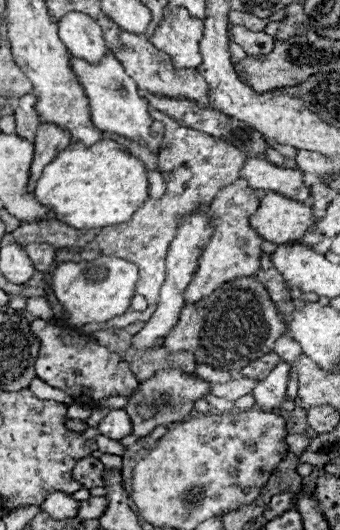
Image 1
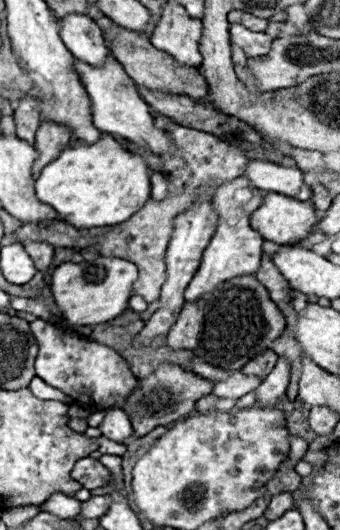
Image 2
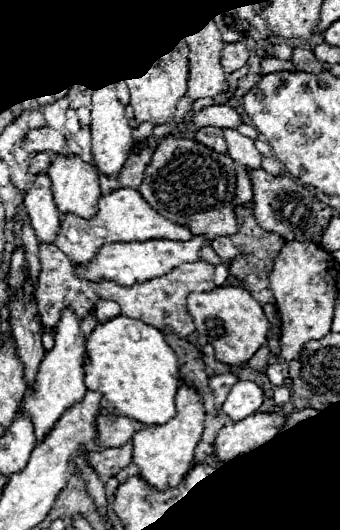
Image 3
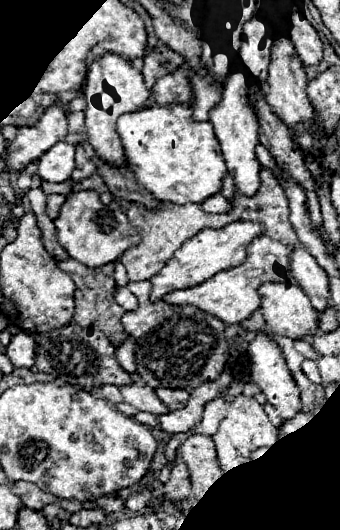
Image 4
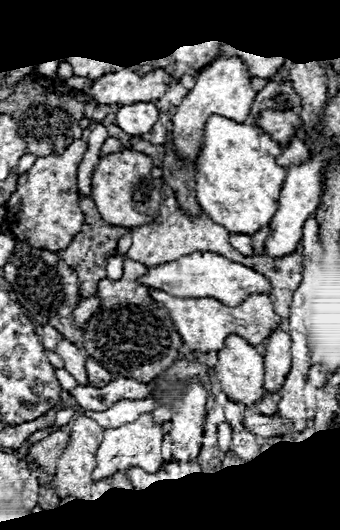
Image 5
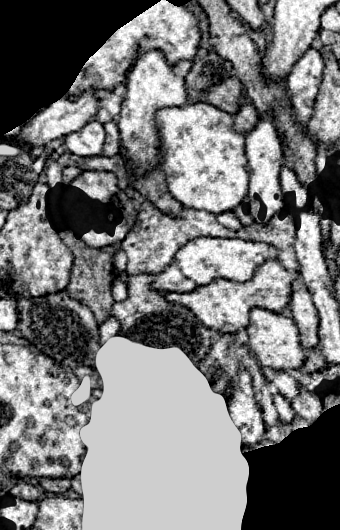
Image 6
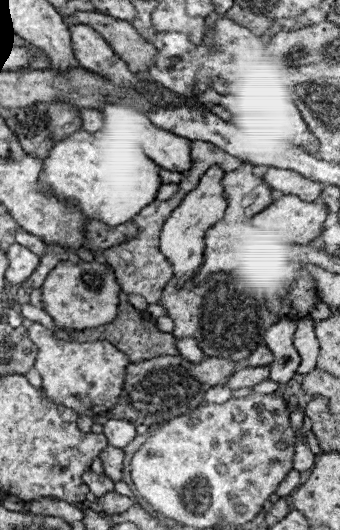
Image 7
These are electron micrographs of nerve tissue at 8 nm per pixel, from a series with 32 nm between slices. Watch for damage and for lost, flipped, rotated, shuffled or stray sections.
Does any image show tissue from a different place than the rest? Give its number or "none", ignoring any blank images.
none

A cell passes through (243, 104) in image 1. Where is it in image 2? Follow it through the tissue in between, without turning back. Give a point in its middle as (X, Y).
(286, 119)

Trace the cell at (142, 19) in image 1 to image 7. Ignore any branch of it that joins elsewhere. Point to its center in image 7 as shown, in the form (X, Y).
(120, 7)

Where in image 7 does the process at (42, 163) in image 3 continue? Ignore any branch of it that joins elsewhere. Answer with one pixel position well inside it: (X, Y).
(332, 196)

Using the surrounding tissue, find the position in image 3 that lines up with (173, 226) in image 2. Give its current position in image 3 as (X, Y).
(134, 281)

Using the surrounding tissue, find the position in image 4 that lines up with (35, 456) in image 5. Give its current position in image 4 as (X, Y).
(170, 499)

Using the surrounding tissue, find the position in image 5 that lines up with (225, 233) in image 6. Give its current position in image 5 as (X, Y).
(233, 255)

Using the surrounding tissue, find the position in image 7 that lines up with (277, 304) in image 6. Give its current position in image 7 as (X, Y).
(262, 198)

